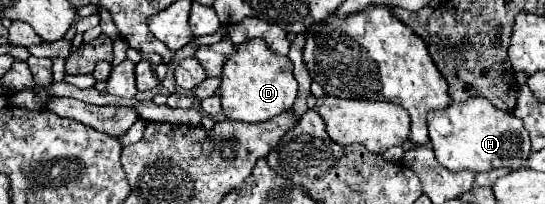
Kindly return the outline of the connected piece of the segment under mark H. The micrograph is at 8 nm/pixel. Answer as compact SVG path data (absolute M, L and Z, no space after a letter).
M471 97L463 103L451 101L445 109L427 113L429 139L435 151L435 159L449 171L471 169L475 173L509 167L513 171L523 169L529 157L529 133L521 119L511 113L499 111L485 97Z

